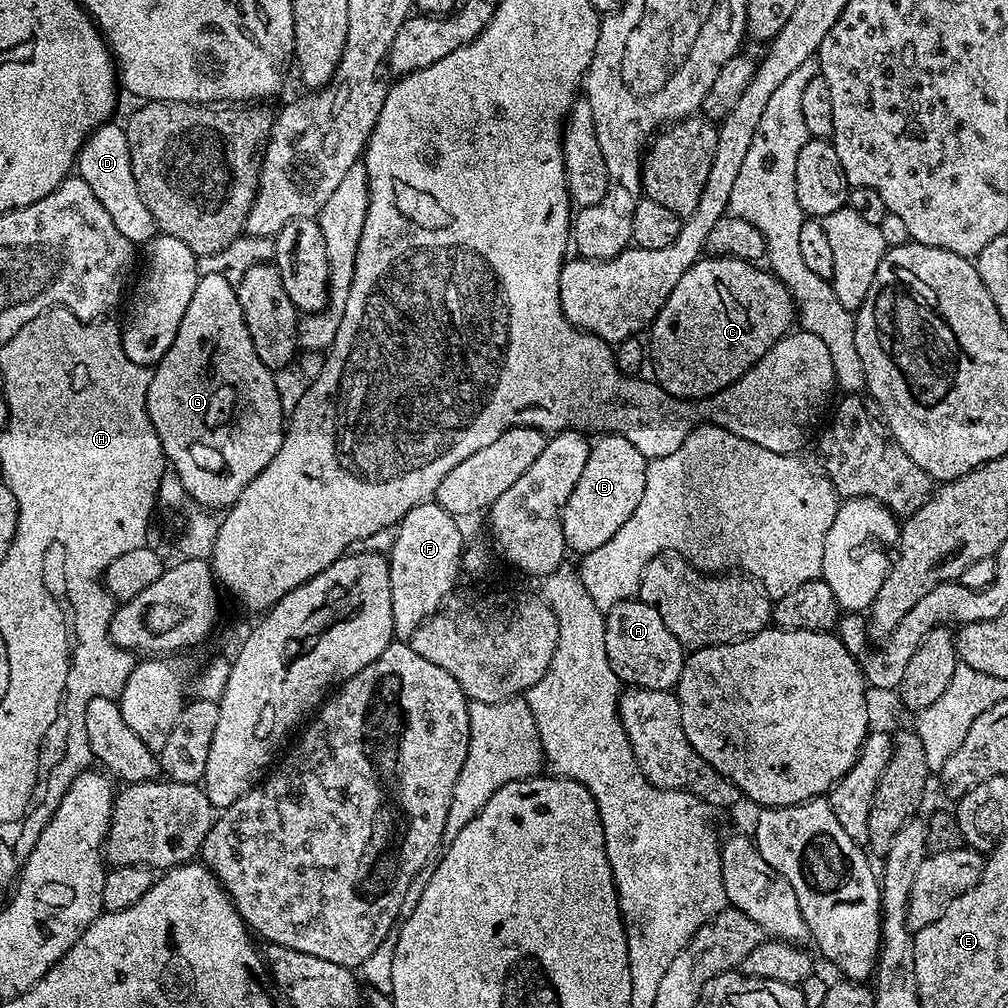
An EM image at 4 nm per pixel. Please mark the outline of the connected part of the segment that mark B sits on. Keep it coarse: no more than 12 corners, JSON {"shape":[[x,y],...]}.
{"shape":[[624,436],[591,445],[562,530],[569,553],[606,546],[646,490]]}

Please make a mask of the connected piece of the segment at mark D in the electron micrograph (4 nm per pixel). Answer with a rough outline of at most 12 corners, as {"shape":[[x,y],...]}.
{"shape":[[92,128],[74,168],[114,226],[143,246],[158,229],[136,189],[124,129]]}

